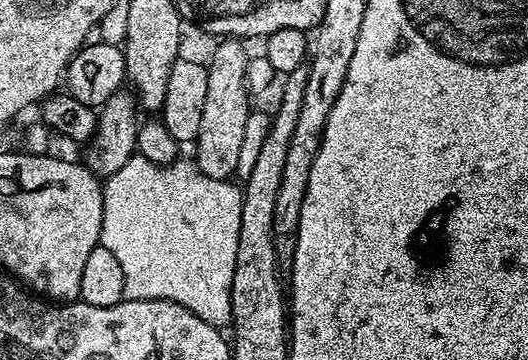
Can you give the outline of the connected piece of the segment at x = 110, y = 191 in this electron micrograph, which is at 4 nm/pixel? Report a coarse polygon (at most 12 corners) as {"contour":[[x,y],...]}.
{"contour":[[135,154],[103,184],[127,300],[233,323],[242,189]]}

